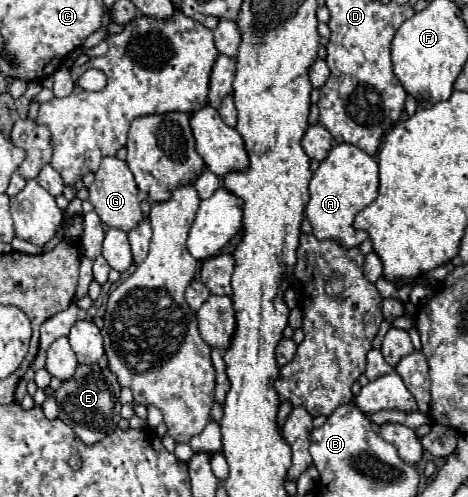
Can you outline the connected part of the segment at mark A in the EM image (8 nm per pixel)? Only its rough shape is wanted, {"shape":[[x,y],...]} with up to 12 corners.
{"shape":[[336,144],[310,180],[318,240],[360,246],[354,218],[378,196],[378,164]]}

